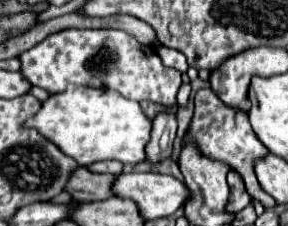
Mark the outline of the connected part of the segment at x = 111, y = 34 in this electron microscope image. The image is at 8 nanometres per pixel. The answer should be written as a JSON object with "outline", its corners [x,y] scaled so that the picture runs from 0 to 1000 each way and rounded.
{"outline":[[[226,128],[226,137],[170,155],[156,181],[142,181],[115,217],[66,243],[66,270],[73,270],[73,305],[66,305],[73,332],[108,376],[128,376],[170,412],[205,412],[247,367],[344,385],[344,358],[358,358],[365,385],[378,385],[462,447],[524,447],[524,456],[552,456],[566,473],[615,465],[615,394],[628,376],[628,323],[608,305],[566,296],[545,226],[531,208],[503,208],[503,199],[476,190],[469,164],[455,164],[448,146],[413,137],[413,128]]]}

